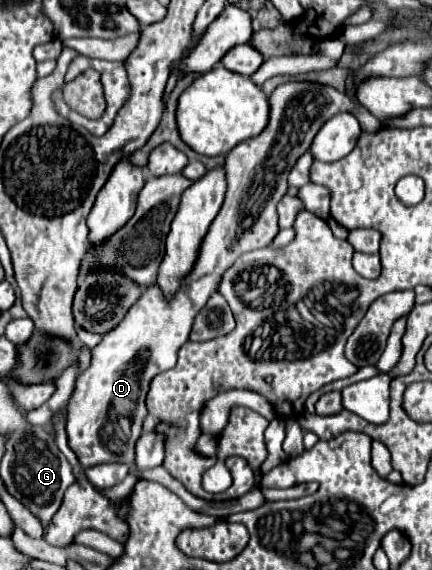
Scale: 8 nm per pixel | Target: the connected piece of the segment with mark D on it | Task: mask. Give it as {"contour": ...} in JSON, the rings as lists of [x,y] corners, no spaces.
{"contour":[[[291,80],[279,84],[269,96],[269,106],[269,124],[265,130],[243,144],[237,144],[225,158],[225,202],[213,220],[213,226],[209,226],[209,234],[205,234],[201,242],[201,254],[197,256],[193,270],[181,280],[179,292],[173,298],[165,298],[157,284],[147,288],[129,308],[123,322],[103,334],[101,342],[93,348],[91,366],[77,376],[75,392],[67,404],[67,438],[69,448],[77,454],[83,468],[105,462],[131,464],[135,460],[135,442],[147,414],[145,396],[149,382],[155,374],[177,364],[177,350],[189,340],[193,318],[211,294],[219,290],[225,270],[229,270],[241,254],[265,248],[273,242],[279,232],[275,206],[287,192],[287,174],[297,158],[309,150],[311,140],[323,122],[337,112],[351,112],[357,116],[362,131],[381,128],[379,120],[363,106],[355,104],[347,94],[317,82]]]}

